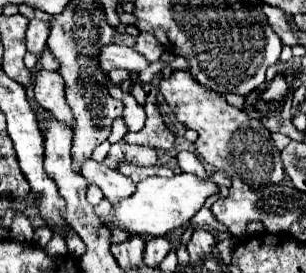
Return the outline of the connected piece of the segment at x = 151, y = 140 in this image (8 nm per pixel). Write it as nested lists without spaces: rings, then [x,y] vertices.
[[[141,83],[141,85],[148,93],[144,106],[146,121],[145,127],[143,127],[143,135],[137,135],[137,133],[129,131],[129,133],[125,133],[123,139],[129,145],[147,145],[147,147],[153,147],[157,151],[159,149],[171,149],[173,141],[175,141],[175,135],[165,127],[165,123],[161,119],[161,111],[157,109],[157,94],[159,90],[153,87],[151,83]]]

